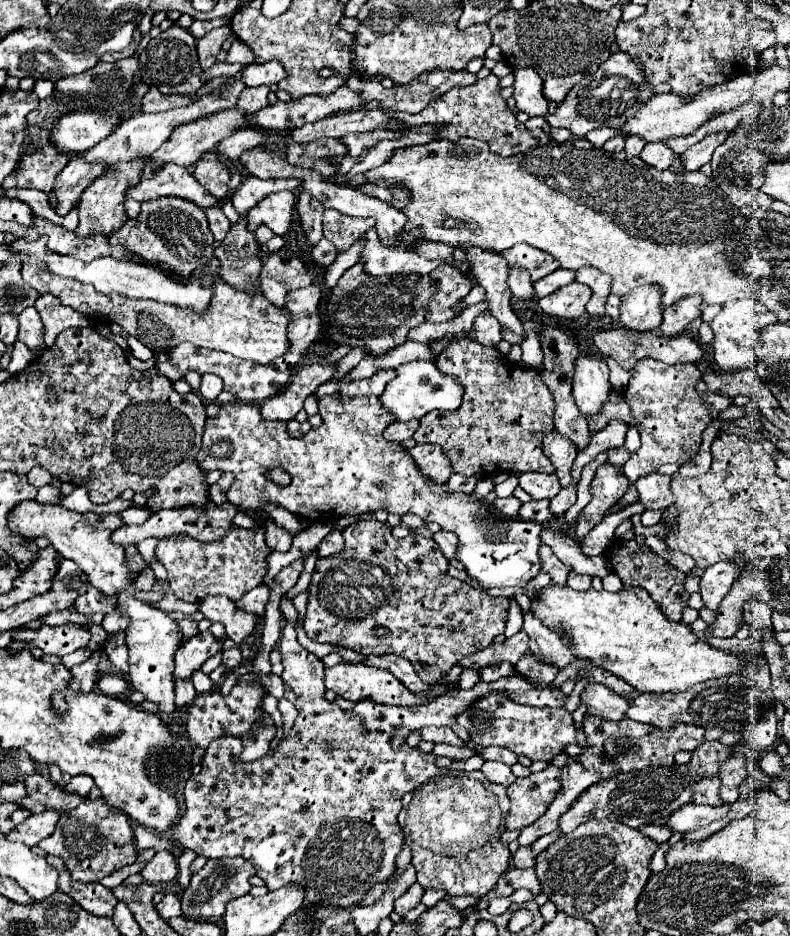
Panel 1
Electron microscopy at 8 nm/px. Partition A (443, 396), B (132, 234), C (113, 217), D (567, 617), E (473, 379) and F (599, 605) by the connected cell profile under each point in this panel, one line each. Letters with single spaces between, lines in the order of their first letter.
A
B
C
D F
E

